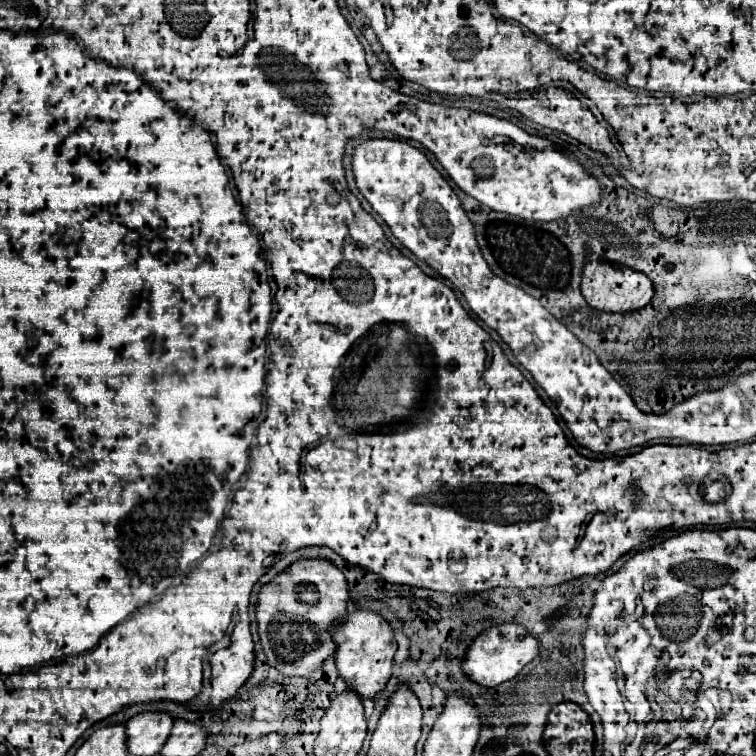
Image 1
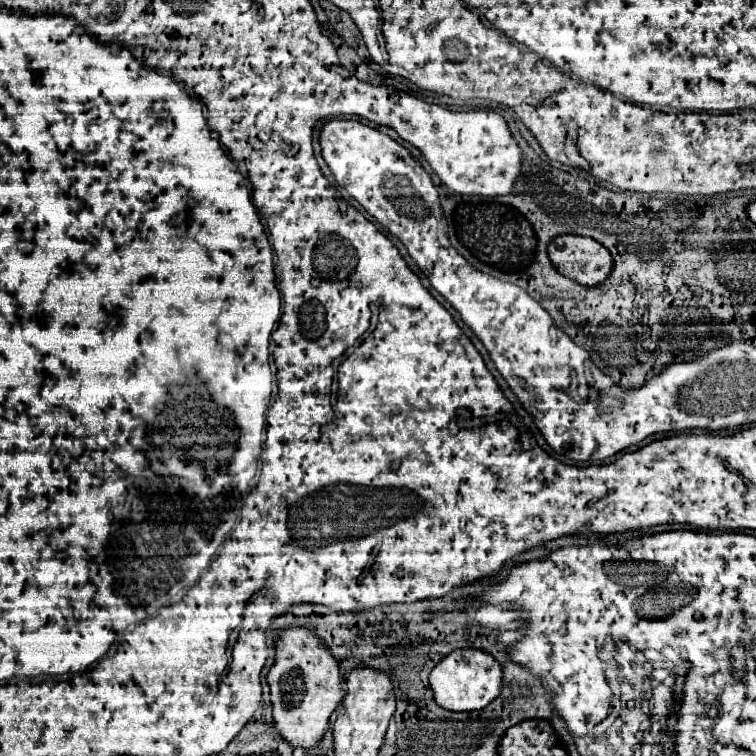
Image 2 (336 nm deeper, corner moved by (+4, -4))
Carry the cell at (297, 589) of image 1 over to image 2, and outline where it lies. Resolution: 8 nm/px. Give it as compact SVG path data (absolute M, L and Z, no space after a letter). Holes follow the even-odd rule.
M304 626L280 632L276 640L276 662L268 670L272 716L278 734L294 748L314 748L330 730L330 716L342 702L342 674L328 648Z

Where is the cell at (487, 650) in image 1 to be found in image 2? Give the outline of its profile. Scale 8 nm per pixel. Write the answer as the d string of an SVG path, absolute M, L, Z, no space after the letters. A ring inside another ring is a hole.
M460 648L434 666L434 670L430 672L430 688L434 692L436 704L442 706L444 710L452 710L452 712L482 710L502 690L502 668L490 654L482 650Z

